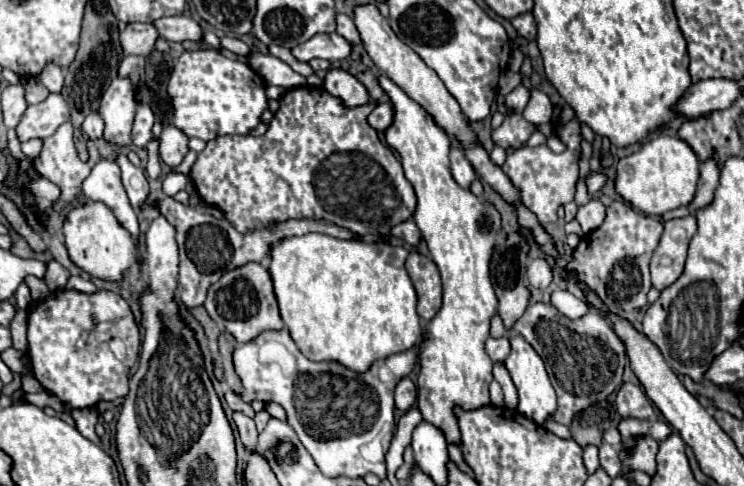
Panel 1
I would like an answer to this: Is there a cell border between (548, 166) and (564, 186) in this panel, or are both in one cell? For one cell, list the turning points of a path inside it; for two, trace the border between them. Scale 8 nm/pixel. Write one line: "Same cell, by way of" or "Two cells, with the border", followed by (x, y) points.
Same cell, by way of (549, 179)

